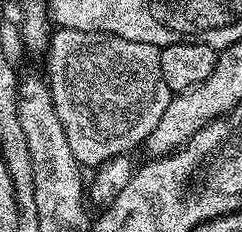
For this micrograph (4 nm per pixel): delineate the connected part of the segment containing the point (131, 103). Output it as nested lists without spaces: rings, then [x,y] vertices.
[[[65,27],[53,30],[48,40],[46,80],[52,91],[54,107],[70,143],[70,150],[81,168],[95,169],[119,155],[135,152],[135,147],[145,142],[148,134],[158,125],[166,105],[174,92],[162,77],[160,48],[142,41],[126,41],[117,35],[101,31],[79,31]]]

